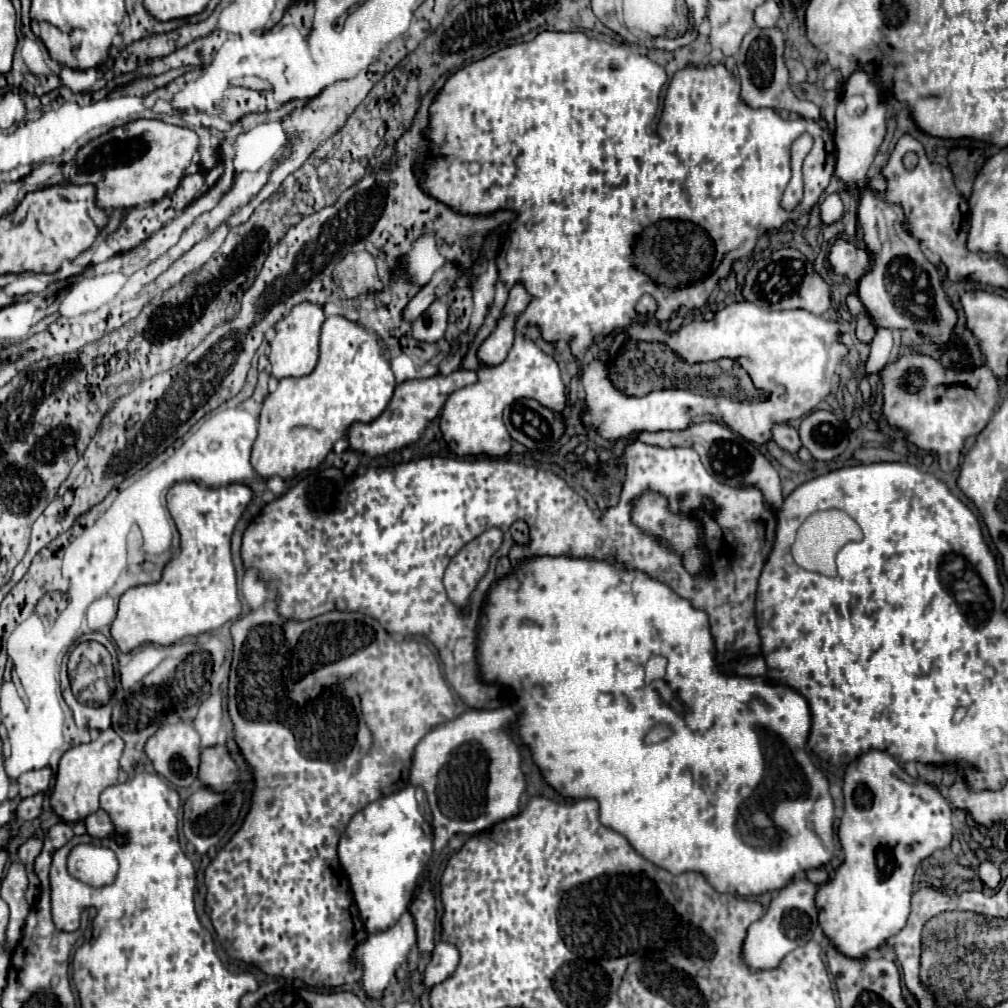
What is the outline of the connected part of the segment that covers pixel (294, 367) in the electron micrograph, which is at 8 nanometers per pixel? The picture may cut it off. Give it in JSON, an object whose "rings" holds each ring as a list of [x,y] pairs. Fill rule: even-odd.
{"rings":[[[300,303],[296,305],[288,317],[280,319],[276,323],[276,335],[270,341],[270,365],[272,365],[272,377],[282,379],[282,377],[304,377],[310,375],[312,369],[316,367],[318,361],[318,337],[320,337],[320,327],[324,323],[324,313],[320,305],[314,303]]]}

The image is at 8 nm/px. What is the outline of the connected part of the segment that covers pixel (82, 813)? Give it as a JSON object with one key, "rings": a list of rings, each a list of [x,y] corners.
{"rings":[[[106,729],[98,735],[96,741],[90,741],[88,745],[78,745],[68,749],[58,765],[58,775],[54,783],[54,791],[50,795],[50,805],[58,817],[62,817],[66,823],[84,821],[90,813],[96,813],[98,809],[98,797],[100,793],[116,785],[118,779],[118,761],[124,751],[124,741],[112,731]]]}

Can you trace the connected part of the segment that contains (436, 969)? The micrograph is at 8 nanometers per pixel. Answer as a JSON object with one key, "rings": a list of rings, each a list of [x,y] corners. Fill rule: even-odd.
{"rings":[[[438,941],[434,947],[434,961],[430,959],[424,973],[424,985],[432,987],[444,983],[458,969],[458,963],[460,963],[458,947],[446,941]]]}

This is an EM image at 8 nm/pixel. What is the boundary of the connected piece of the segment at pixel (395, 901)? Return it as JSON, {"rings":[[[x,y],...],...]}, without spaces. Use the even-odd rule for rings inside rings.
{"rings":[[[408,785],[398,793],[380,797],[356,813],[338,843],[338,857],[350,877],[352,895],[366,931],[390,929],[408,909],[416,879],[432,857],[432,839],[424,831],[414,787]]]}

